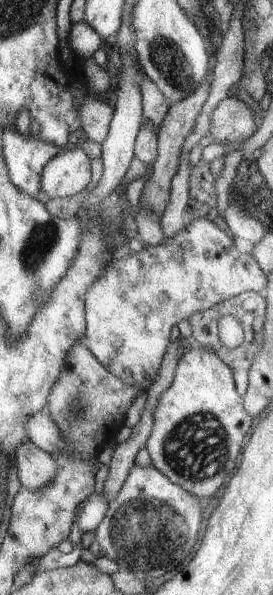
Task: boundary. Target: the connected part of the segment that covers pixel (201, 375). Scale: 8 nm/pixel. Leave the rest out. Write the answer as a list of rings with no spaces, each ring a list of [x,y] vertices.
[[[193,345],[177,363],[173,382],[153,410],[153,428],[145,444],[152,465],[171,482],[201,498],[213,497],[233,472],[253,418],[245,412],[233,370],[215,352]]]

